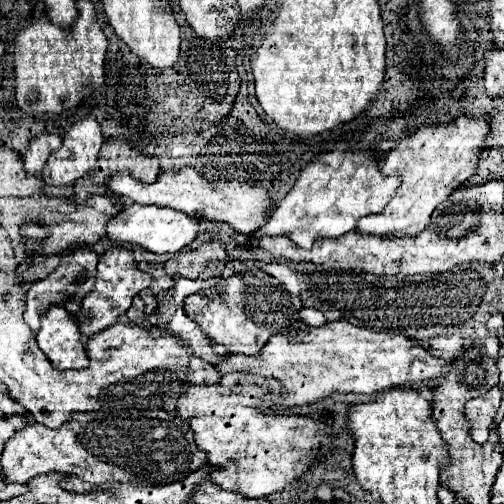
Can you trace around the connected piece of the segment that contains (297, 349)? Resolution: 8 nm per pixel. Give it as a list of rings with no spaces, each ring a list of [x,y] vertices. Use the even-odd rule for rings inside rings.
[[[338,320],[326,322],[318,328],[296,330],[288,336],[272,336],[260,356],[230,354],[216,366],[222,374],[250,372],[278,378],[286,390],[286,396],[278,402],[278,406],[294,408],[324,400],[332,394],[374,394],[384,388],[440,378],[444,364],[444,358],[434,358],[428,348],[404,334],[374,332],[370,328]]]

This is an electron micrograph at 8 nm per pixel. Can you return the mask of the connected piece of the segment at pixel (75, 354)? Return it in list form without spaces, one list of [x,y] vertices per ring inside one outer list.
[[[52,306],[52,310],[46,312],[36,342],[58,370],[88,368],[88,356],[80,342],[78,322],[64,306]]]

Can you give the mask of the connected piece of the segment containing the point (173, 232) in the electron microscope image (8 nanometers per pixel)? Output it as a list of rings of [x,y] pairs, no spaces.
[[[130,204],[108,222],[106,238],[120,246],[144,248],[154,254],[174,254],[184,246],[188,246],[194,240],[196,232],[198,232],[198,220],[184,212],[172,208],[160,208],[160,206]]]

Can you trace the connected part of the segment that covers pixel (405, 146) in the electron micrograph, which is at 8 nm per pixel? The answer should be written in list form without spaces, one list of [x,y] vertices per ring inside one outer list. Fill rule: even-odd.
[[[460,116],[452,124],[420,128],[416,134],[402,140],[380,164],[384,176],[396,174],[400,178],[400,188],[380,214],[360,218],[356,232],[394,238],[418,236],[420,232],[424,232],[436,206],[476,172],[478,156],[484,148],[484,138],[488,130],[490,126],[484,120]]]

